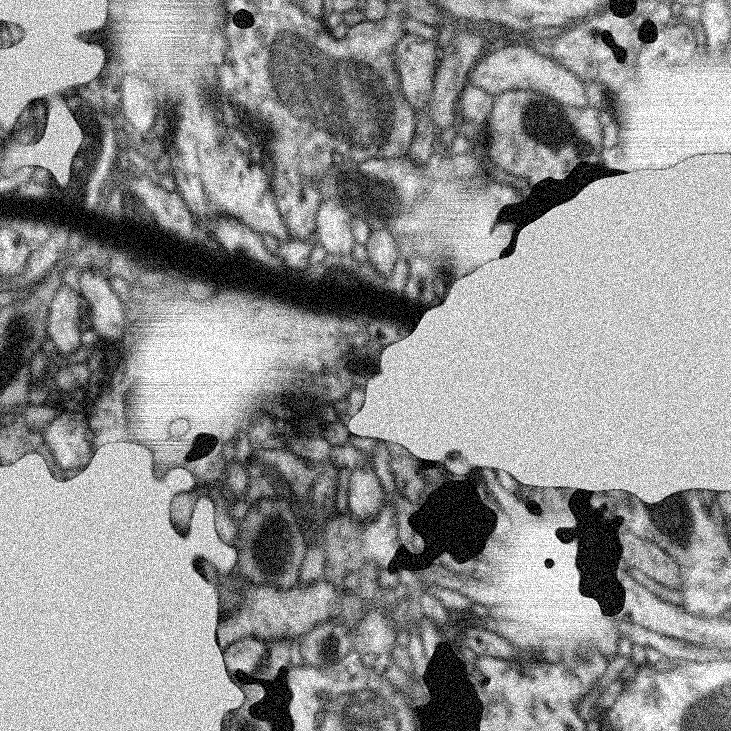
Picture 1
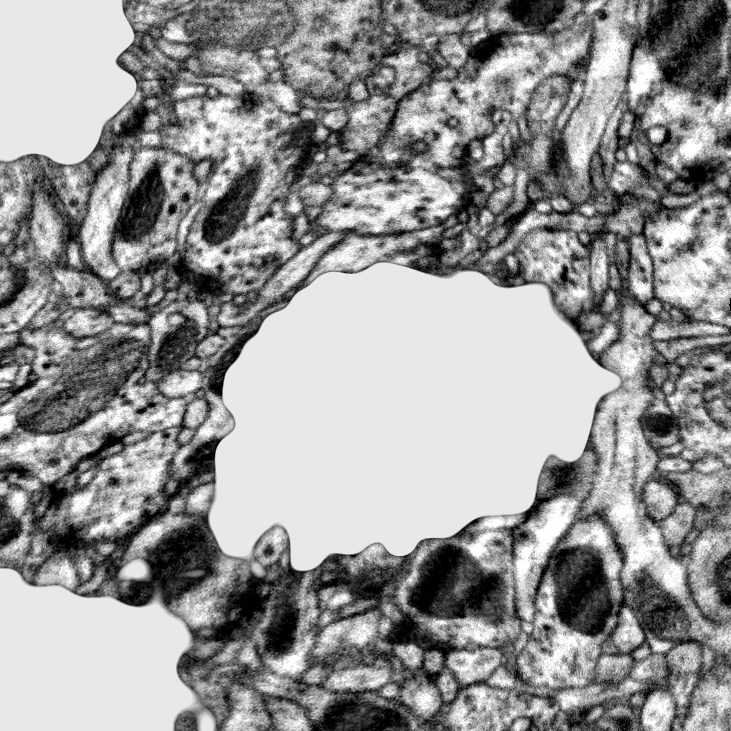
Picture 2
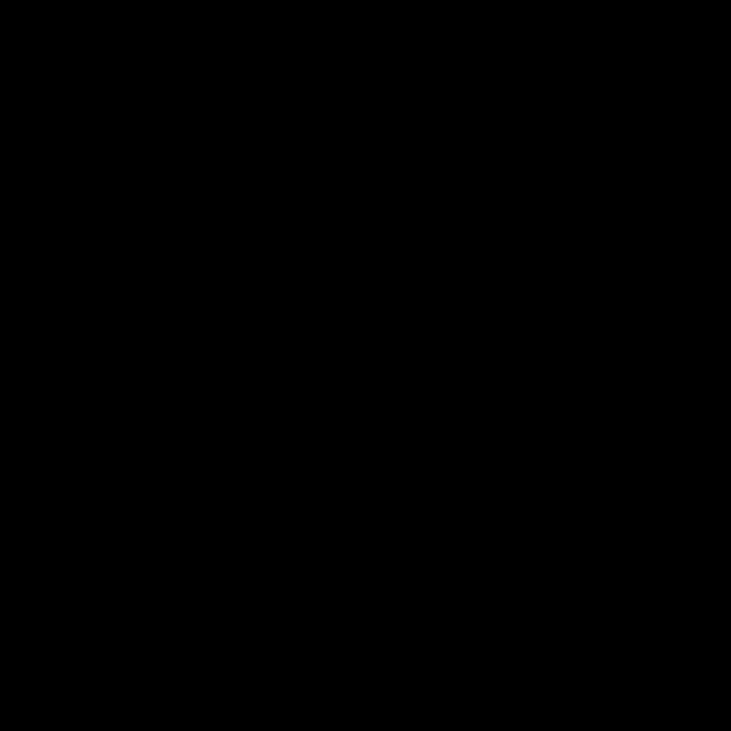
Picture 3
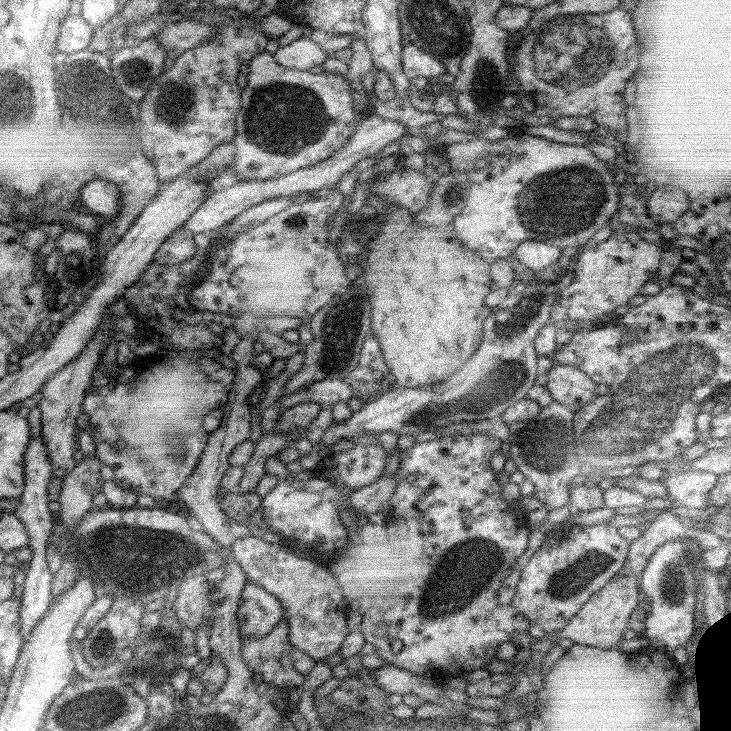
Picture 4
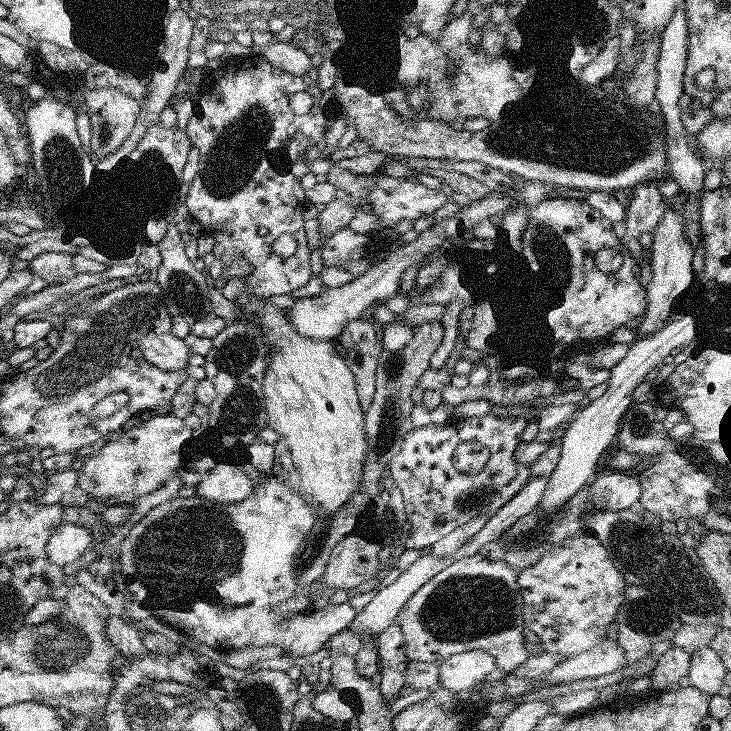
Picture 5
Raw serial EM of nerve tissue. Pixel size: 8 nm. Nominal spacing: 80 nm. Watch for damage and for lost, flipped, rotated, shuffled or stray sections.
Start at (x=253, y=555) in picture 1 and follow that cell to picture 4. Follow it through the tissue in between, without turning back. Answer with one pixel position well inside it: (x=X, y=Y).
(x=179, y=247)

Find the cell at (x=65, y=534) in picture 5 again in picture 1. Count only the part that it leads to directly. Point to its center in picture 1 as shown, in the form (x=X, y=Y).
(x=139, y=102)

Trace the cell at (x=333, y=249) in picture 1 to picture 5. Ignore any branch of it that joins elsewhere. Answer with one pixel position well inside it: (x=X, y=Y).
(x=170, y=353)

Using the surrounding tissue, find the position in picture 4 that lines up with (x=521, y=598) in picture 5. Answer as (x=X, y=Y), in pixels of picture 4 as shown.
(x=235, y=116)

